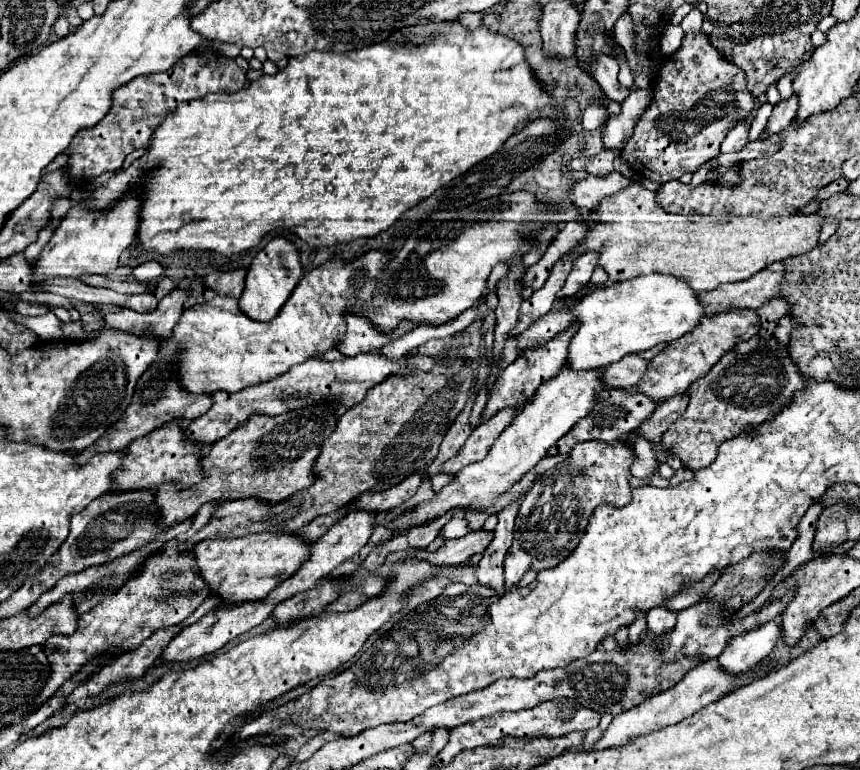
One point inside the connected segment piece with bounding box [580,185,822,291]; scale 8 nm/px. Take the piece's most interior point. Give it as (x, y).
(634, 236)

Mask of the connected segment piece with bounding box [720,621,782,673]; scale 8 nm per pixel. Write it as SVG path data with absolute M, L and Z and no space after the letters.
M768 621L748 633L732 637L724 651L720 653L720 663L724 665L724 669L744 673L744 669L752 669L764 657L768 657L780 637L782 637L780 625L776 621Z

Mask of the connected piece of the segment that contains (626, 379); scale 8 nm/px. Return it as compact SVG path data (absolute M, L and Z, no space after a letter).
M628 355L628 357L622 357L616 365L608 365L602 373L602 379L610 387L632 389L646 375L646 369L648 369L646 359L642 359L638 355Z

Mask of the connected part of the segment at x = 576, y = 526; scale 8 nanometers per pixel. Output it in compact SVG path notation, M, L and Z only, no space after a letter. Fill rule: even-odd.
M578 441L574 445L574 449L566 455L564 461L556 463L552 469L548 469L544 475L534 479L532 489L526 493L518 517L516 517L516 527L514 527L514 543L506 553L504 559L504 577L506 577L506 589L510 589L528 569L548 569L554 567L558 563L562 563L580 543L580 539L586 533L588 527L588 519L594 513L594 509L606 501L612 501L612 505L622 507L624 505L624 497L630 497L630 485L628 479L632 477L630 467L636 459L636 453L632 449L630 443L626 441L614 441L614 443L606 443L606 441Z

